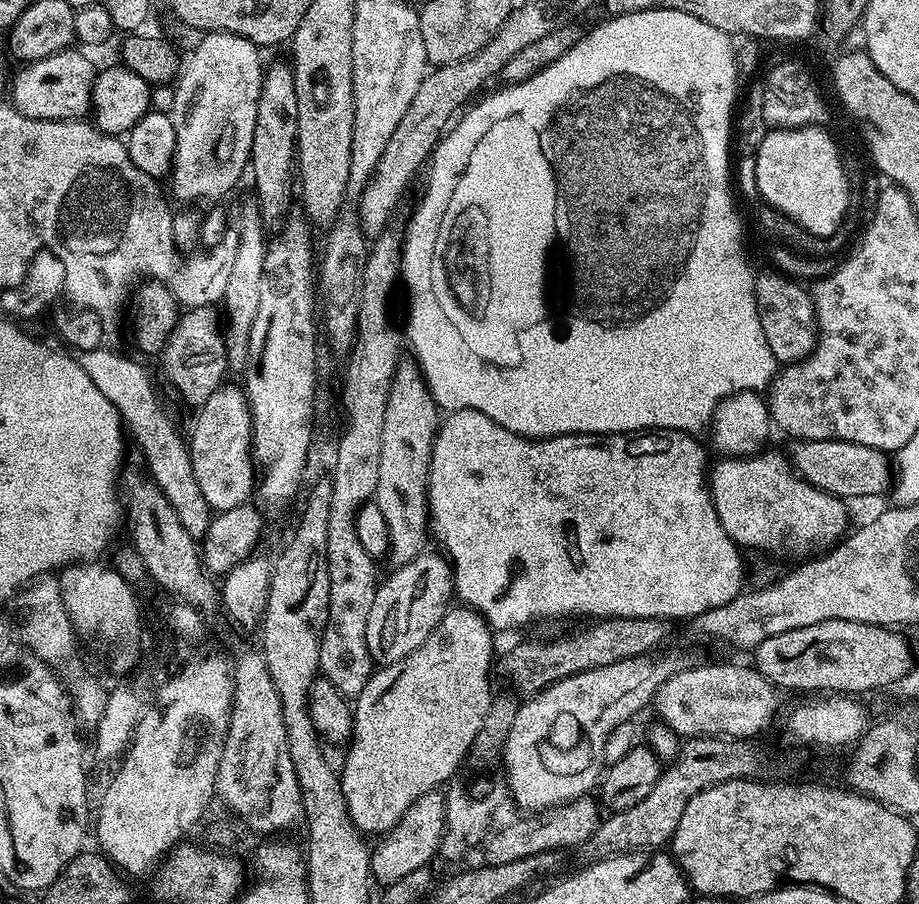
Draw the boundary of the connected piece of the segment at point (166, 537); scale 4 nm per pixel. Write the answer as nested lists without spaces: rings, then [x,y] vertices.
[[[125,471],[119,477],[119,495],[126,509],[126,528],[132,531],[130,543],[137,548],[138,554],[145,562],[145,570],[150,580],[160,588],[169,592],[169,597],[177,601],[192,604],[201,613],[217,611],[222,596],[218,591],[215,579],[206,571],[198,541],[186,534],[186,526],[178,522],[178,514],[174,514],[174,506],[166,502],[166,494],[158,490],[158,486],[143,471]]]

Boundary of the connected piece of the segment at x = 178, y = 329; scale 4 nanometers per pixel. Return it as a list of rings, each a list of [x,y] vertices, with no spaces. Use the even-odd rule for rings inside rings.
[[[211,303],[199,304],[197,308],[189,308],[176,321],[174,330],[166,342],[162,359],[164,359],[164,376],[168,384],[188,404],[199,406],[206,402],[206,398],[220,388],[226,380],[224,375],[230,372],[228,367],[228,351],[224,345],[224,328],[222,327],[222,316],[219,311],[212,309]]]

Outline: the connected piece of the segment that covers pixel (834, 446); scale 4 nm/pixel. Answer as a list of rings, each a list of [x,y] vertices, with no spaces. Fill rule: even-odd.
[[[792,440],[790,446],[792,446],[792,449],[787,449],[786,455],[792,467],[795,468],[797,476],[801,476],[806,482],[810,482],[818,490],[822,490],[830,496],[838,496],[841,498],[849,498],[848,496],[880,496],[883,492],[885,495],[894,483],[894,464],[890,459],[889,453],[879,452],[870,446],[862,446],[854,442],[842,442],[841,440]]]

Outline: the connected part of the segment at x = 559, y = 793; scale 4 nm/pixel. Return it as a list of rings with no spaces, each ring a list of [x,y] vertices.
[[[663,652],[626,658],[610,666],[598,666],[594,670],[567,676],[546,686],[541,692],[531,693],[521,703],[502,755],[502,769],[508,775],[506,788],[510,796],[516,799],[518,807],[525,808],[523,811],[528,814],[547,812],[561,804],[587,797],[599,785],[606,768],[603,751],[610,732],[619,723],[636,718],[647,704],[649,707],[658,689],[674,678],[674,674],[695,668],[702,660],[702,656],[696,652]]]

